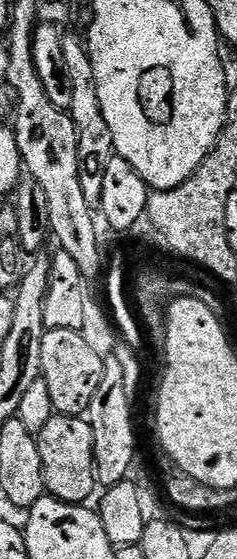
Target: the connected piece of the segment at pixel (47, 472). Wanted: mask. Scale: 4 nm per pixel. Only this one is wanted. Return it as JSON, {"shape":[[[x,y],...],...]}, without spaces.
{"shape":[[[56,414],[49,418],[49,422],[45,422],[45,430],[37,434],[37,439],[41,450],[44,489],[66,504],[86,505],[87,499],[91,495],[94,497],[97,489],[90,419]]]}

